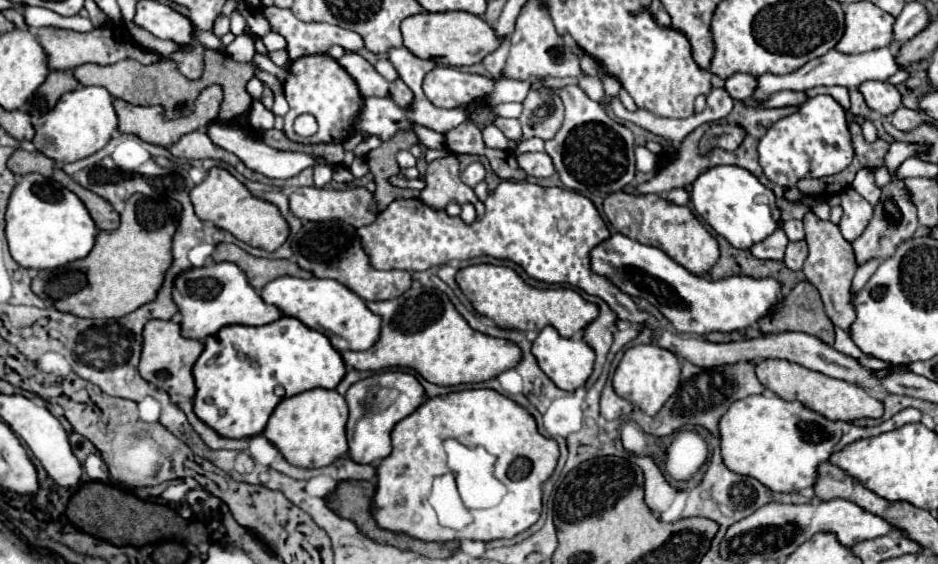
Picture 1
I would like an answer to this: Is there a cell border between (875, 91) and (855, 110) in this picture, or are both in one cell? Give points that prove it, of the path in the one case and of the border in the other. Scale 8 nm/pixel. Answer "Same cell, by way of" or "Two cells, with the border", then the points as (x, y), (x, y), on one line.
Two cells, with the border (858, 89), (862, 93), (862, 96), (864, 97), (866, 104), (874, 111), (874, 114)

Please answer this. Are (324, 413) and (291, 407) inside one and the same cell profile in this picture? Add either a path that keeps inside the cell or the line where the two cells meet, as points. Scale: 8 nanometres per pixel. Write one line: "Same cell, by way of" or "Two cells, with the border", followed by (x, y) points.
Same cell, by way of (303, 415)

